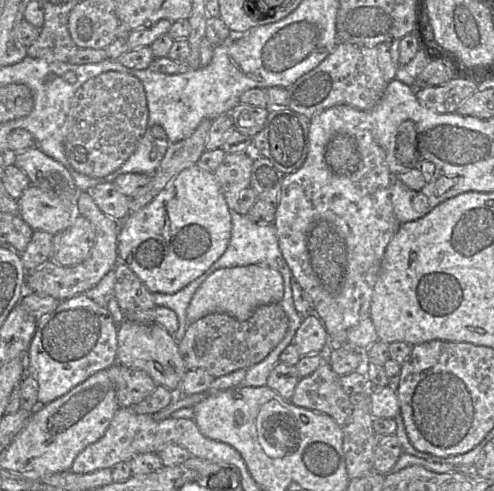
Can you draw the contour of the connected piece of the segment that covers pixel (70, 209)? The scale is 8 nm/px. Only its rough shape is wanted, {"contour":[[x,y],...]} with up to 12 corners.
{"contour":[[34,185],[17,202],[34,231],[55,235],[77,216],[76,202]]}

